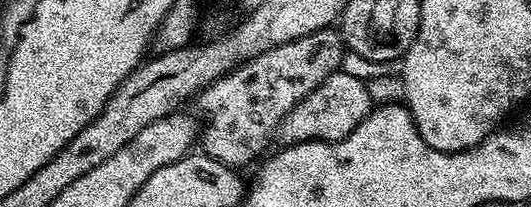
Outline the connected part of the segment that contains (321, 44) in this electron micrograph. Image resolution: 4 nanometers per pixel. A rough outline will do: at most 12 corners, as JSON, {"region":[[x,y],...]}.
{"region":[[337,29],[237,66],[196,95],[201,153],[261,159],[284,116],[343,69]]}

